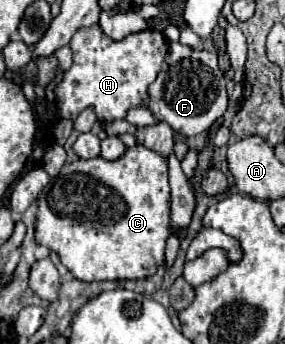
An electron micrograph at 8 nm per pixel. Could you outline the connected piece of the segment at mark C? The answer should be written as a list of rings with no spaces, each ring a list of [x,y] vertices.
[[[136,145],[126,149],[126,153],[116,161],[104,161],[102,157],[94,159],[78,159],[74,163],[66,163],[56,179],[52,179],[38,197],[38,213],[36,213],[36,243],[56,251],[60,255],[62,265],[80,281],[116,281],[116,279],[146,279],[156,273],[158,265],[164,263],[164,241],[170,235],[170,189],[168,189],[168,163],[156,151],[146,149],[144,145]]]

